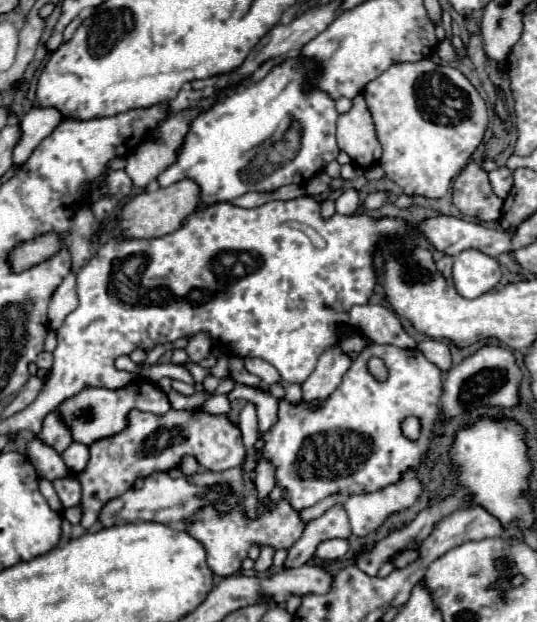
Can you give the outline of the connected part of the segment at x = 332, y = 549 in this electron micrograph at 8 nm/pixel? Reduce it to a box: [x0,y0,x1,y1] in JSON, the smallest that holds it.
[315,540,349,562]

